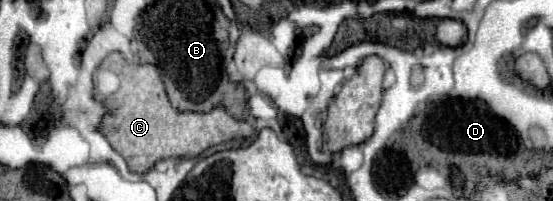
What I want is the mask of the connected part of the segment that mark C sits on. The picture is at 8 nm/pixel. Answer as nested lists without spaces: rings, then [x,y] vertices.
[[[119,52],[107,56],[105,64],[99,66],[99,70],[95,72],[95,94],[103,100],[103,104],[107,108],[113,110],[113,114],[105,116],[105,120],[103,120],[103,134],[109,138],[111,146],[127,160],[131,172],[143,174],[143,172],[151,170],[163,158],[199,156],[209,146],[227,142],[231,138],[247,138],[247,136],[253,134],[253,128],[247,120],[233,118],[223,106],[219,106],[211,112],[179,112],[179,110],[175,110],[171,106],[169,98],[167,98],[165,84],[161,82],[161,74],[159,74],[157,66],[153,66],[153,64],[131,64]]]

